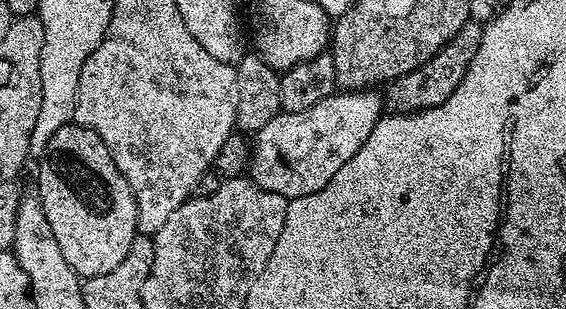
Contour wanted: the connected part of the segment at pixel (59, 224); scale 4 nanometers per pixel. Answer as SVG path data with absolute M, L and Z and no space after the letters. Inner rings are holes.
M66 124L58 128L45 146L45 153L40 155L41 167L37 170L37 199L43 204L43 216L47 216L47 224L51 224L51 233L67 259L67 264L82 279L103 276L103 272L111 272L127 256L131 244L136 240L137 205L131 192L131 184L119 172L107 144L86 126Z

